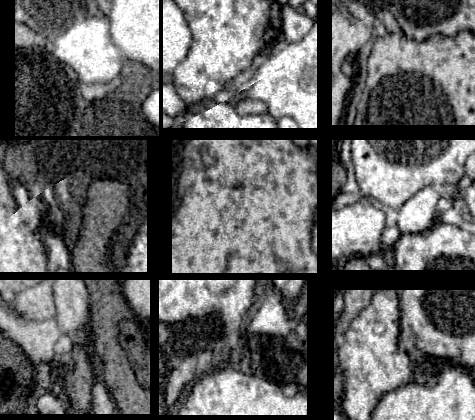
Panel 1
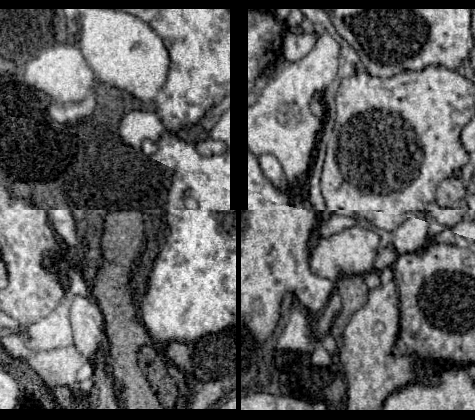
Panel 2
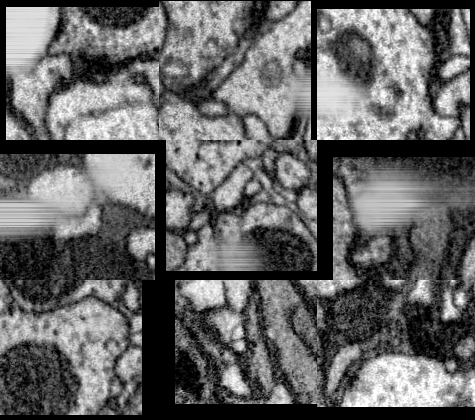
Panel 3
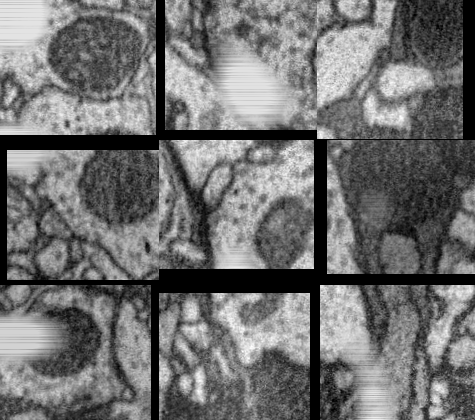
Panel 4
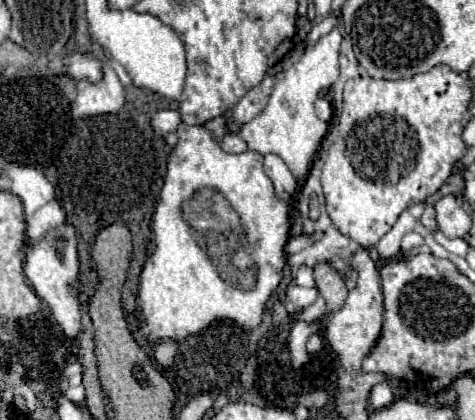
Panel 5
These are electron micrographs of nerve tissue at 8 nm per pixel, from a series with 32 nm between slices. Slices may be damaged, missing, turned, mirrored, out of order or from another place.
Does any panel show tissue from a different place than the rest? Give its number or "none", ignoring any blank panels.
none

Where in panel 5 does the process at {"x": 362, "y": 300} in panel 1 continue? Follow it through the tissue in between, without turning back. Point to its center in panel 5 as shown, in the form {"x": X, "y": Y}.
{"x": 330, "y": 285}

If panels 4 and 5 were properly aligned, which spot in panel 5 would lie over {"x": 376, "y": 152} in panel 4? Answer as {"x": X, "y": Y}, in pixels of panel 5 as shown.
{"x": 131, "y": 141}

